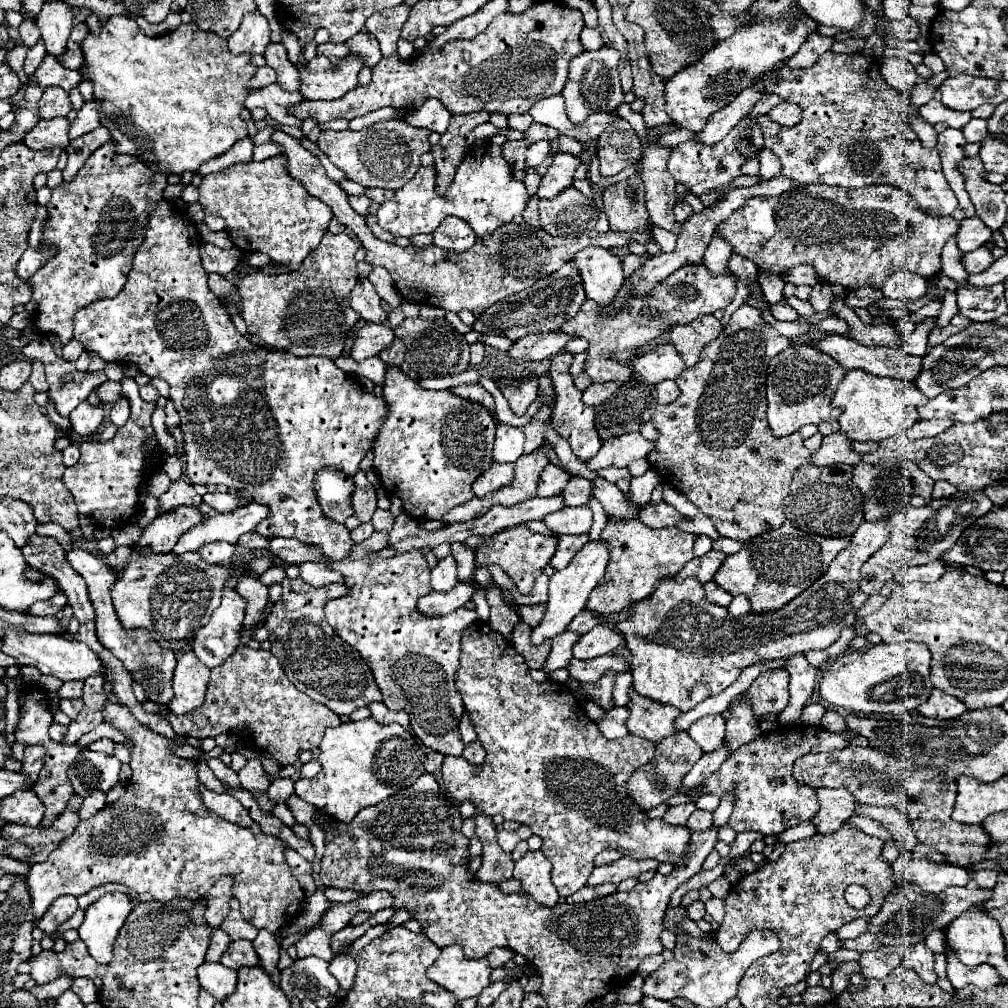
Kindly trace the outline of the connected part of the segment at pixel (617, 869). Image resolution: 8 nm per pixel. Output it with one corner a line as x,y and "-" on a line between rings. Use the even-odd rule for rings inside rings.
620,858
612,864
606,866
598,866
592,870
588,884
590,886
598,886
604,882
614,882
620,884
626,878
636,878
646,870
656,870
660,866
658,860
634,860
634,858

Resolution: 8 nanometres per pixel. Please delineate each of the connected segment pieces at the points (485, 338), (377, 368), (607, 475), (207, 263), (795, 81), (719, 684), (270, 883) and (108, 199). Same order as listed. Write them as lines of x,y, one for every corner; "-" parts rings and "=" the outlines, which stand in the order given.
482,334
482,336
478,338
478,342
484,344
484,346
498,348
498,350
502,350
502,352
506,352
506,350
514,344
514,340
510,340
510,338
504,338
504,336
488,336
488,334
=
342,354
334,360
334,364
340,370
344,370
346,374
354,374
358,378
370,378
377,385
382,385
385,380
387,367
378,356
368,358
364,362
356,362
356,360
352,360
350,354
=
610,466
610,468
604,468
604,470
598,470
598,476
600,478
604,478
604,480
608,480
608,482
618,482
620,478
630,478
630,474
628,474
628,470
624,468
616,468
616,466
=
204,244
200,248
200,256
202,256
202,266
204,270
210,274
210,272
216,272
216,274
222,274
226,276
228,272
232,272
238,262
240,262
240,250
238,248
232,248
232,250
222,250
214,244
=
826,52
810,68
780,70
776,80
766,84
766,90
802,108
802,120
792,128
780,128
768,116
758,118
766,148
782,162
782,176
798,184
830,184
842,188
896,184
908,190
932,218
948,216
958,206
944,178
938,152
926,150
912,126
902,124
900,114
908,113
910,97
888,86
872,56
868,58
864,52
=
884,518
876,524
862,522
860,528
852,536
852,544
848,548
844,548
844,552
840,552
840,556
836,556
836,560
828,566
828,572
824,576
820,576
820,580
816,580
816,584
812,584
810,588
806,588
806,592
802,592
800,596
790,600
784,608
780,608
776,612
768,612
768,614
748,612
744,616
732,618
728,614
728,608
722,608
722,606
706,600
704,588
698,580
686,578
682,584
674,582
672,578
660,580
656,590
648,598
634,602
630,606
632,616
628,620
622,620
620,624
616,624
616,628
624,634
626,648
632,654
630,672
634,676
636,692
654,702
672,704
680,712
688,712
702,700
726,690
740,676
740,672
746,666
752,666
760,660
776,660
776,658
786,658
792,654
804,654
808,650
828,648
830,644
834,644
838,640
842,628
856,624
856,612
868,598
858,588
860,568
886,542
886,536
888,536
888,518
=
108,704
108,708
104,708
104,718
108,724
122,730
134,742
130,762
132,776
126,784
126,794
112,806
108,804
104,810
100,810
94,818
80,820
74,834
64,838
44,864
34,864
30,868
30,874
26,878
32,894
34,916
40,918
48,910
48,906
62,894
82,896
106,882
126,884
130,888
130,900
168,902
172,898
198,900
212,888
212,884
216,884
220,876
234,876
232,892
234,898
240,902
244,920
258,930
268,930
272,934
282,930
295,917
305,899
298,880
292,876
286,864
282,840
266,834
254,836
250,828
236,826
208,810
198,789
196,762
174,756
172,748
176,744
142,726
126,706
=
108,142
86,160
70,184
62,182
52,190
38,248
54,248
56,254
28,278
32,300
38,304
34,318
38,332
54,334
68,344
74,336
74,314
90,302
114,298
124,288
132,258
144,240
148,216
166,186
168,174
152,172
136,156
114,154

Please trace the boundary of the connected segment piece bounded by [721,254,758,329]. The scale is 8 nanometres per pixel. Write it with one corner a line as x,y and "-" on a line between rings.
732,254
732,256
730,256
728,268
730,268
732,274
736,274
738,292
736,292
736,298
732,300
732,304
730,304
728,308
725,308
725,314
721,319
723,329
727,326
732,312
734,312
734,310
744,302
744,298
750,294
750,292
748,292
748,284
758,280
758,266
756,266
752,260
740,256
740,254

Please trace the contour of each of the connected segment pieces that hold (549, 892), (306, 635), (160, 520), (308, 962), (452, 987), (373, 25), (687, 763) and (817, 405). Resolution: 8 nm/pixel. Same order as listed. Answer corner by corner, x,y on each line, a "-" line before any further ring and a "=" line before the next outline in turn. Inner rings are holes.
528,852
514,866
514,878
522,882
522,890
532,894
542,906
556,906
560,894
550,880
552,864
542,856
542,852
=
286,578
282,582
282,598
272,606
272,612
264,620
264,626
270,632
268,640
272,642
272,654
280,660
288,680
312,700
328,706
334,714
350,714
370,702
382,702
380,688
362,656
338,638
332,626
324,626
324,604
346,594
346,584
314,588
302,578
=
178,508
174,512
162,514
158,516
142,534
142,538
136,542
136,548
150,548
156,554
166,554
172,552
172,548
176,546
178,538
192,528
194,524
198,524
202,520
198,508
=
310,956
296,960
290,968
282,970
280,988
286,996
296,996
300,1000
318,1000
336,994
340,990
340,984
328,972
328,962
=
460,944
442,948
436,962
428,968
428,978
450,990
460,1002
470,996
480,996
490,984
488,960
470,960
464,956
=
400,4
396,8
378,12
366,20
366,30
376,36
382,48
382,56
398,57
397,41
400,38
401,29
408,18
410,6
=
680,732
676,736
668,736
668,740
662,740
660,744
656,744
654,758
648,764
644,764
644,766
640,766
638,770
632,772
632,776
628,778
628,784
626,784
628,796
644,812
650,810
650,808
656,808
658,804
666,802
670,796
680,792
682,778
692,770
692,766
700,760
702,754
704,752
700,752
700,746
686,732
=
788,346
774,356
768,366
766,394
768,394
768,422
774,436
788,436
800,430
804,424
820,424
822,420
836,420
842,410
832,408
832,396
846,376
846,368
840,368
832,356
820,352
814,346

